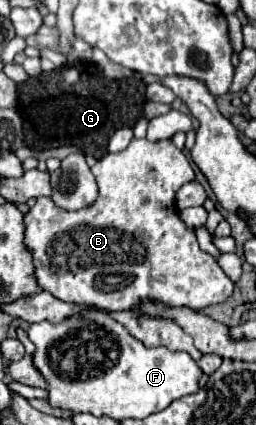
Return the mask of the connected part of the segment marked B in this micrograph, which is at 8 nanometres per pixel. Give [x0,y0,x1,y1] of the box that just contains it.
[23,139,235,311]

